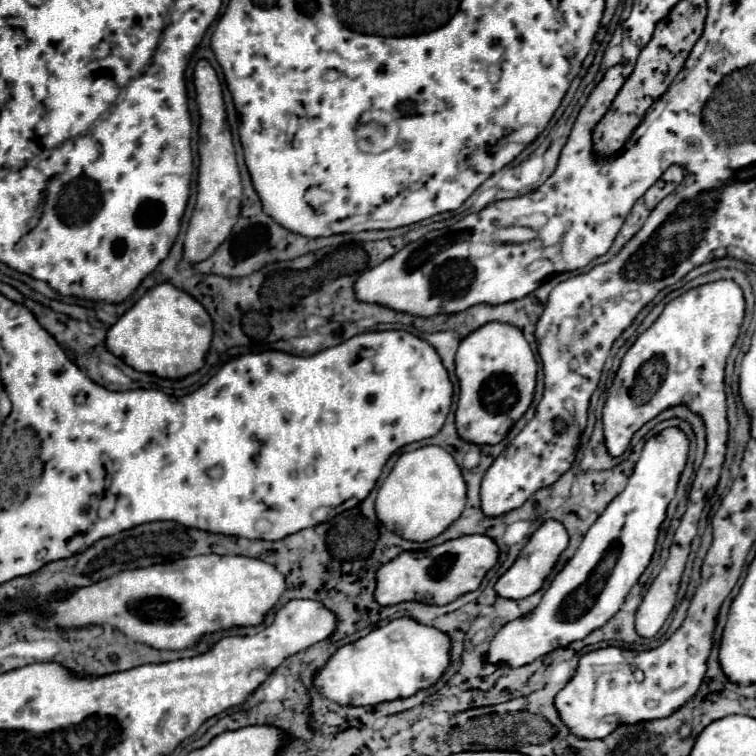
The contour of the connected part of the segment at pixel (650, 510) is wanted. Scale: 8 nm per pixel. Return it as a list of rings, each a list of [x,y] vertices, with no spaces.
[[[675,427],[661,431],[645,443],[623,493],[607,505],[601,517],[585,533],[575,555],[553,577],[541,603],[527,615],[505,623],[495,633],[485,653],[487,663],[505,663],[509,667],[533,663],[541,655],[585,639],[621,609],[625,595],[651,561],[659,525],[665,519],[667,505],[675,497],[679,475],[687,463],[687,451],[689,439]]]

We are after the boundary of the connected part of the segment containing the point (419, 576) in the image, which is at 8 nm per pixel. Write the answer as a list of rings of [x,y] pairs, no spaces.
[[[465,535],[445,541],[427,551],[405,551],[377,571],[375,601],[379,605],[397,605],[403,601],[419,601],[427,605],[447,605],[457,597],[475,591],[485,573],[497,563],[499,549],[487,535]]]

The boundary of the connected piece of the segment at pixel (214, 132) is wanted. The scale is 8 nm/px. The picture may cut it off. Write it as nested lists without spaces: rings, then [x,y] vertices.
[[[199,59],[193,71],[193,85],[197,91],[197,107],[201,115],[199,135],[205,143],[199,145],[199,169],[197,169],[197,203],[189,219],[185,235],[185,261],[197,263],[209,257],[225,237],[229,237],[233,225],[237,223],[237,213],[241,211],[241,177],[235,161],[235,149],[231,141],[231,131],[225,119],[225,105],[221,95],[221,83],[209,61]]]

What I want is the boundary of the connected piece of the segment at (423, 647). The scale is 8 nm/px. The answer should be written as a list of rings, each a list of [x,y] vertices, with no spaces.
[[[393,619],[385,627],[339,647],[327,663],[313,675],[315,689],[339,705],[377,705],[401,697],[411,697],[419,689],[431,687],[449,665],[449,637],[413,619]]]

